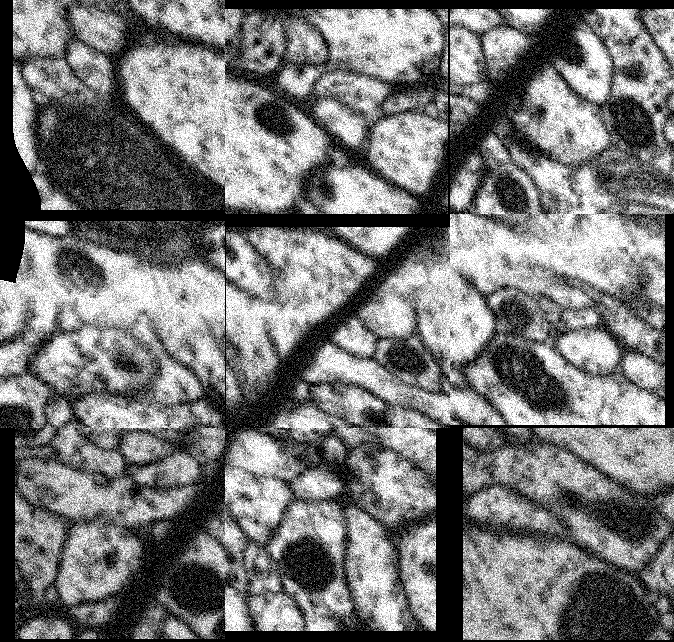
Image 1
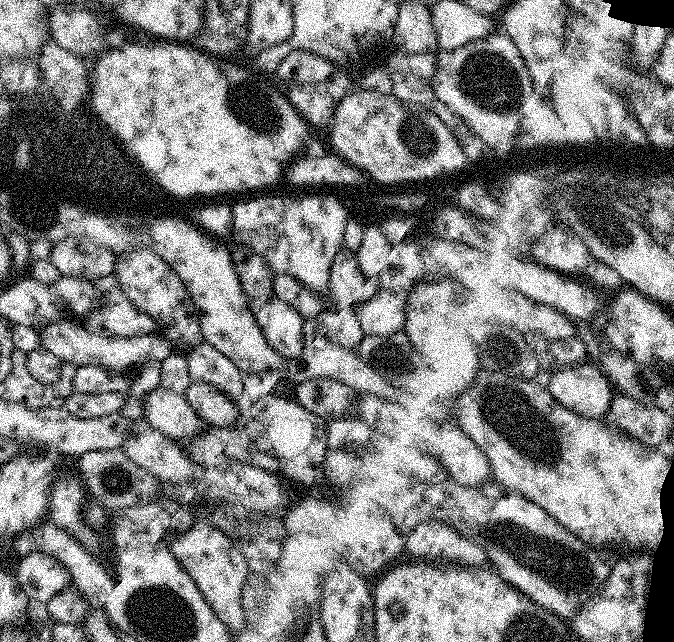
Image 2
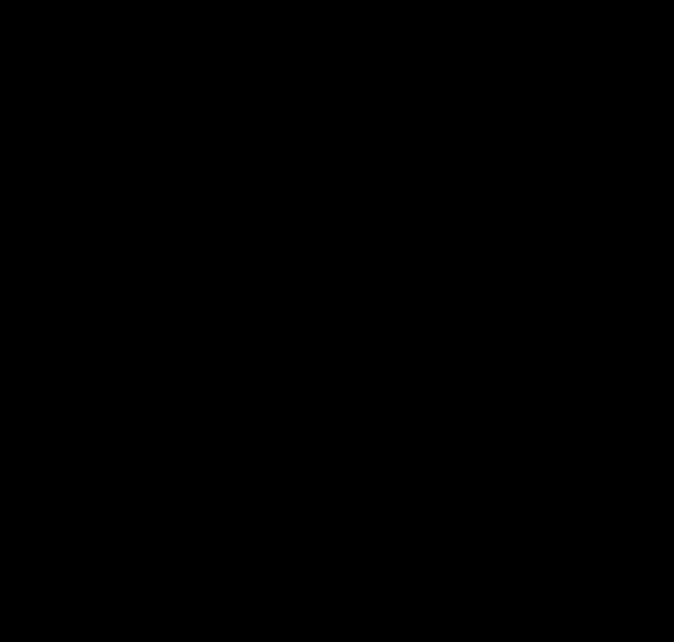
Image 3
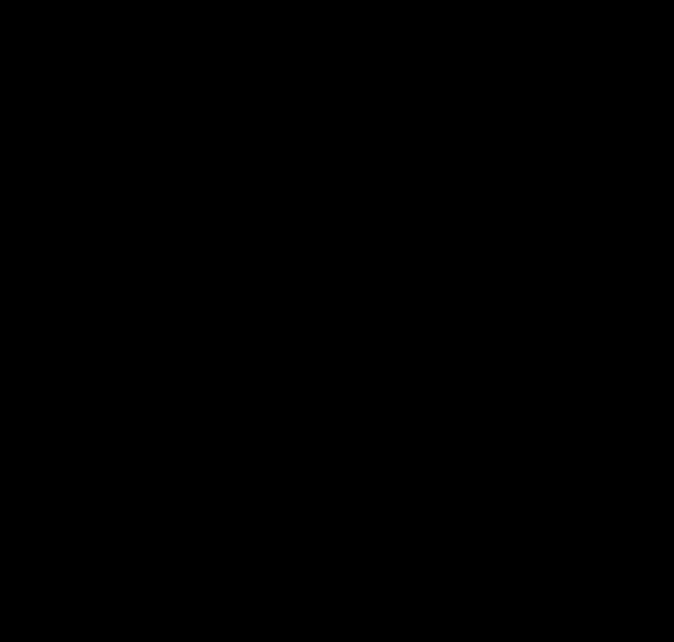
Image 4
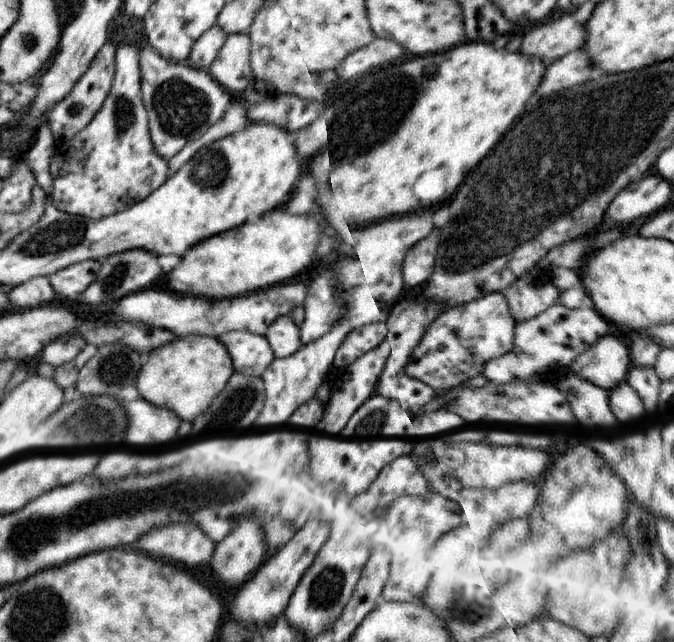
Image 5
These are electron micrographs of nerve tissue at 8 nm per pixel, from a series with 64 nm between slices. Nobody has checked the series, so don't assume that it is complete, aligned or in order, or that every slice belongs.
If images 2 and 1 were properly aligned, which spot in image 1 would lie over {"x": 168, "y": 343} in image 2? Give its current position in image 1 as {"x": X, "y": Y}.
{"x": 216, "y": 413}

